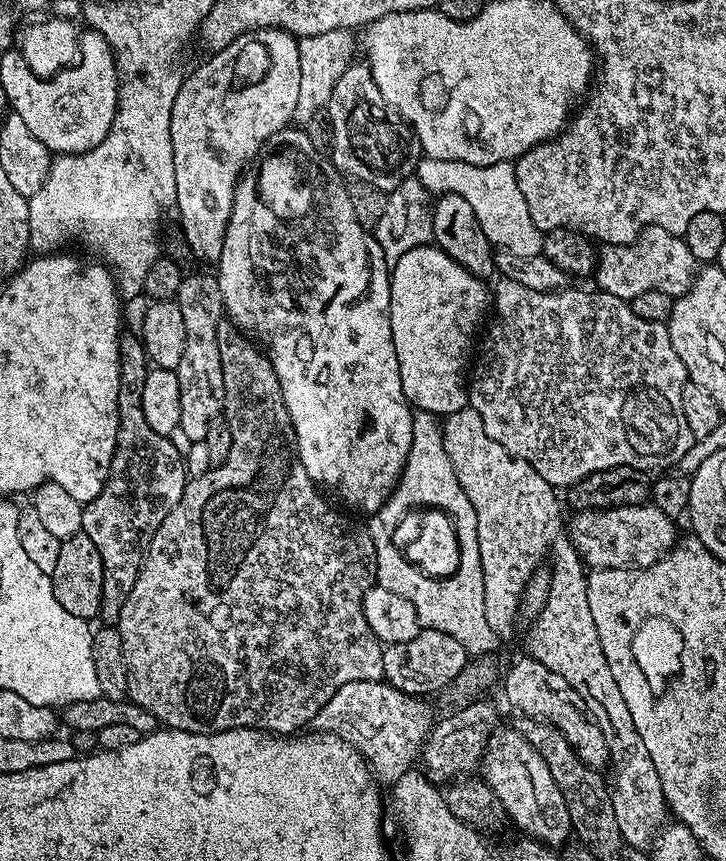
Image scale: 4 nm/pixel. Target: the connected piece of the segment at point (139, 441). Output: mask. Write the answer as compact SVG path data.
M121 335L119 342L119 392L118 392L118 434L115 435L114 458L111 459L110 470L98 498L83 505L80 514L80 526L88 535L90 542L98 546L98 554L102 554L104 569L104 585L102 586L102 606L99 619L105 625L116 626L120 623L122 606L134 586L140 573L140 565L144 562L144 554L148 550L148 543L158 530L166 514L182 498L188 481L185 457L181 449L176 449L174 440L162 434L155 433L146 423L146 416L142 413L141 398L146 384L146 374L150 371L150 358L145 354L144 344L139 335Z

